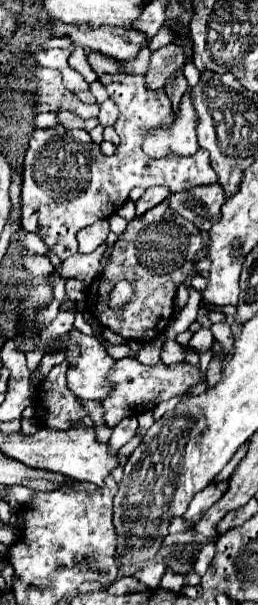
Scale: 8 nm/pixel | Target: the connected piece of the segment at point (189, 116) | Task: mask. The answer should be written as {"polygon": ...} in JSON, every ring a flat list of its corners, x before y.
{"polygon":[[188,90,180,102,180,114,174,118,174,124,166,130,154,130,147,134,142,149,151,158,162,158,169,154,188,156,198,148,196,112]]}

